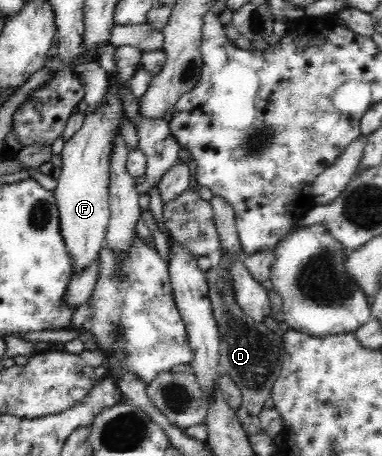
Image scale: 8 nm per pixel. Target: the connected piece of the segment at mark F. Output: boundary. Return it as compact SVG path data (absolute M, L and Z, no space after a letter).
M115 86L108 88L104 107L88 111L83 126L67 141L60 156L61 175L57 178L54 198L58 207L59 231L63 235L67 255L71 256L72 276L81 274L85 267L97 260L100 248L105 245L105 235L110 220L109 207L109 158L117 130L124 119L121 98Z

